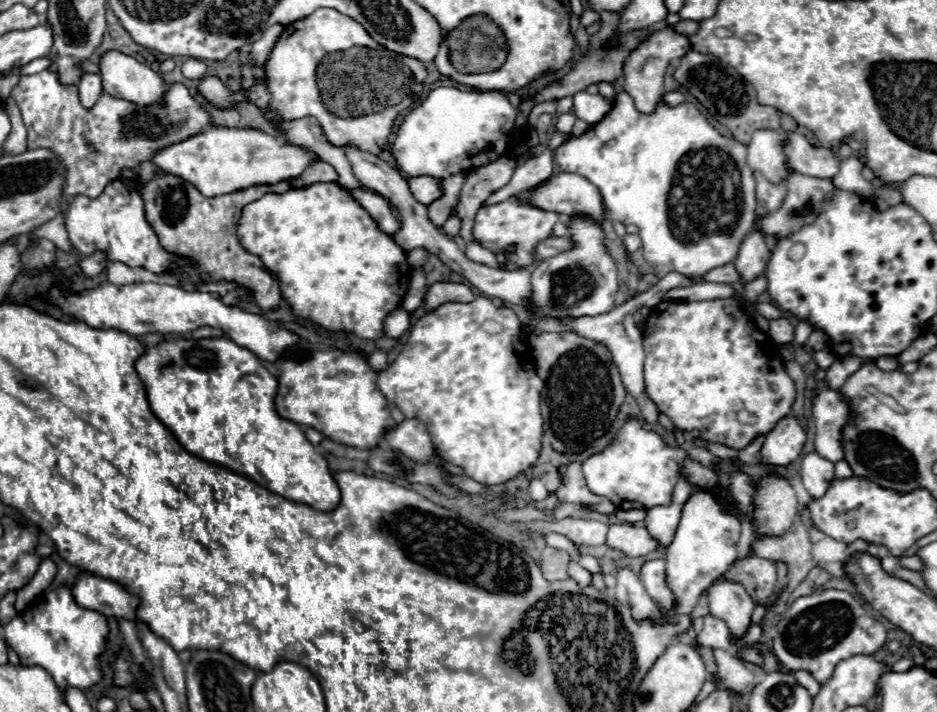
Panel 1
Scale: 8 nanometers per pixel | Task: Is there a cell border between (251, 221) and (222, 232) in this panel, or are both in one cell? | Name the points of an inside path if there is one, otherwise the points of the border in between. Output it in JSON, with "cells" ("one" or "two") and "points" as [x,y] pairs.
{"cells":"two","points":[[262,260],[258,255],[254,255],[244,249],[237,236],[238,225],[246,205],[251,205],[254,201],[261,199],[266,193],[280,194]]}

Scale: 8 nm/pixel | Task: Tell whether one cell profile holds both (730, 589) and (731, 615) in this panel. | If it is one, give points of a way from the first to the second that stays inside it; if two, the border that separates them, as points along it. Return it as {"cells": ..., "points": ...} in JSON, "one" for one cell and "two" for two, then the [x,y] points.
{"cells":"one","points":[[733,602]]}

